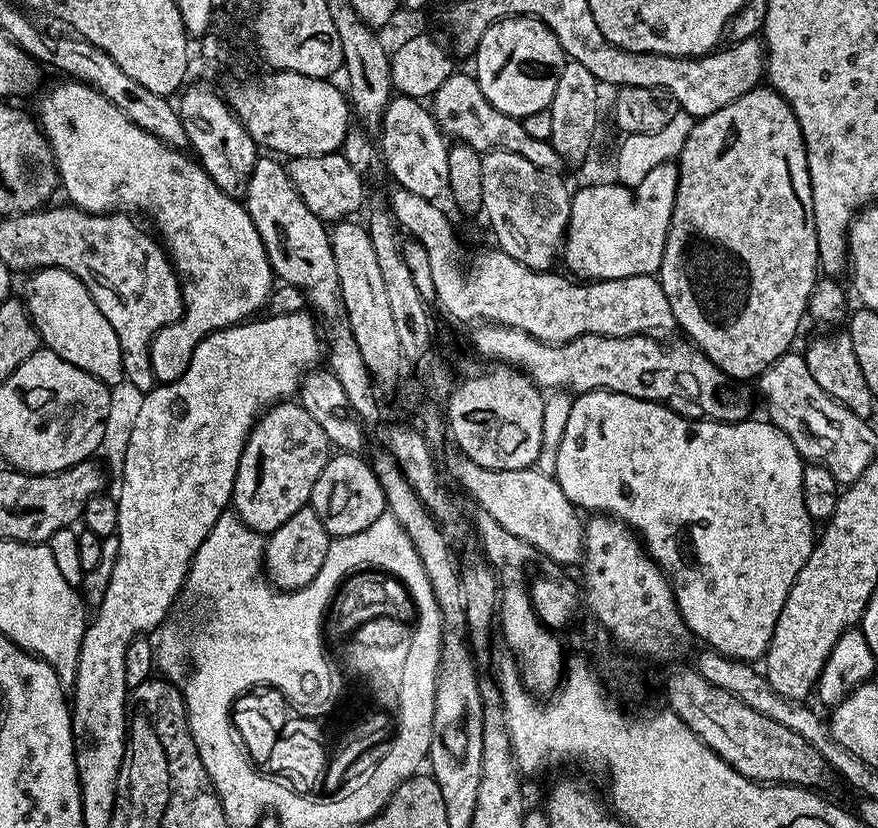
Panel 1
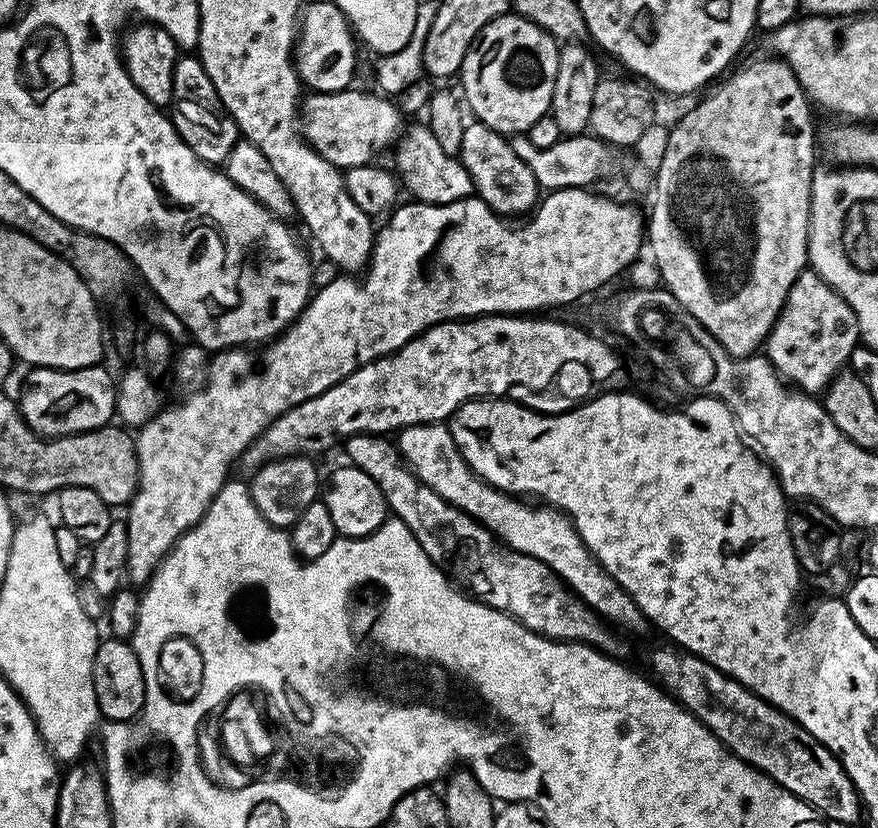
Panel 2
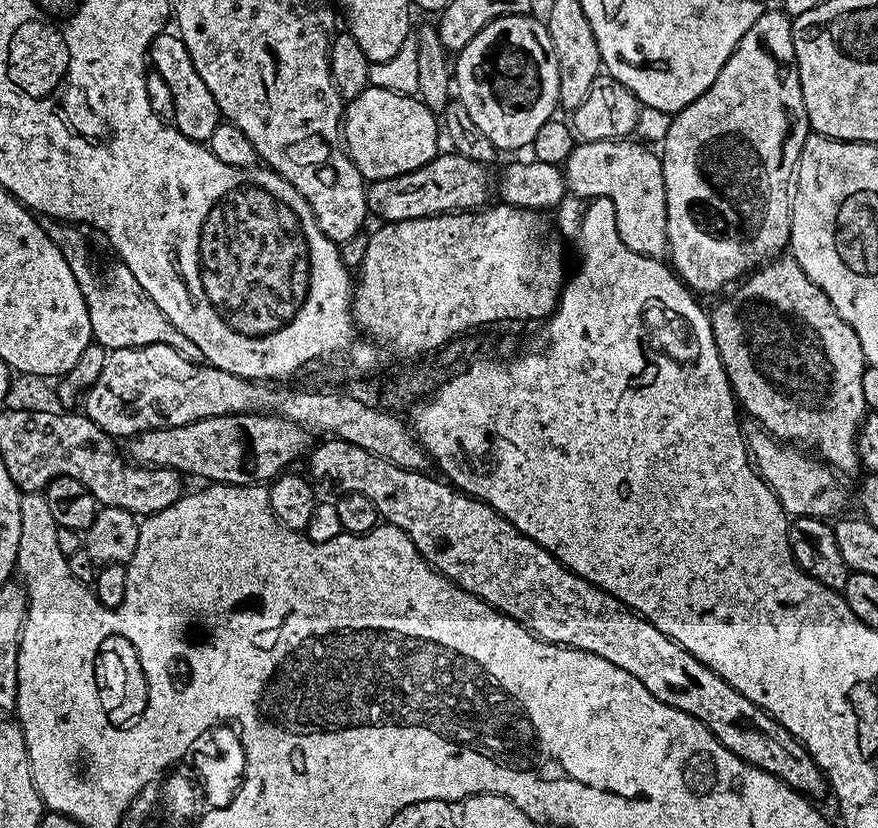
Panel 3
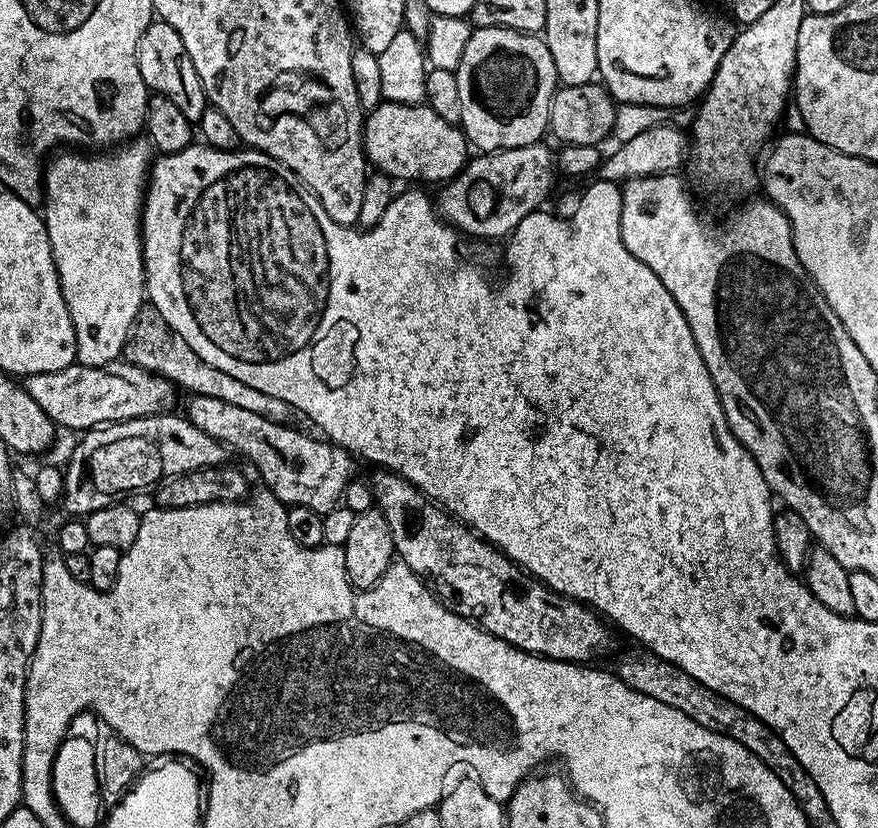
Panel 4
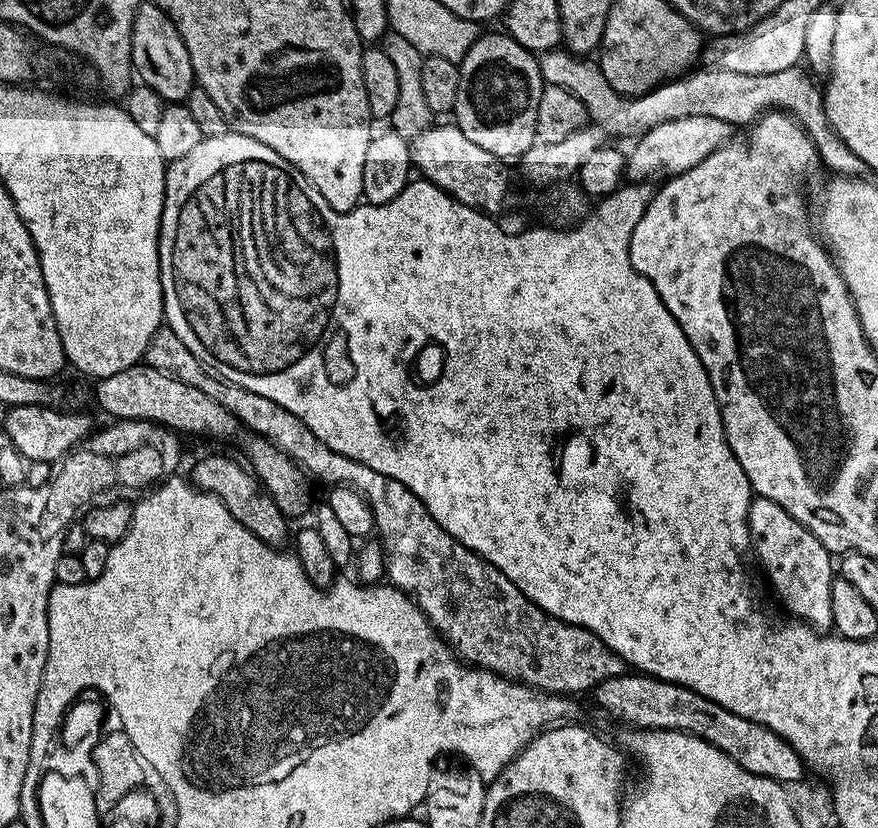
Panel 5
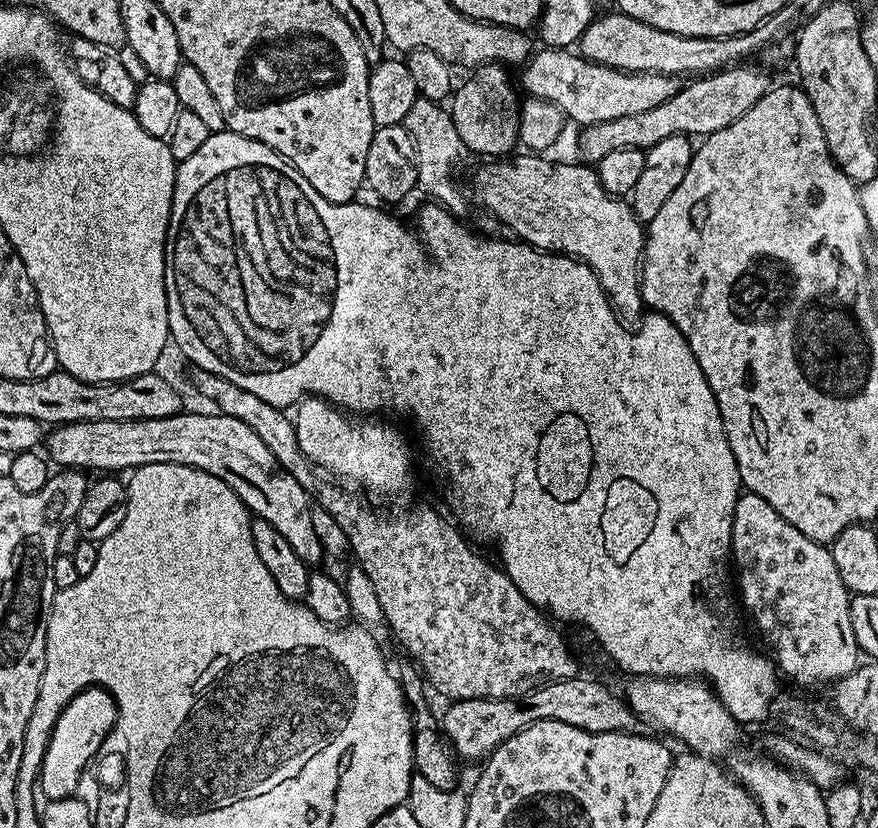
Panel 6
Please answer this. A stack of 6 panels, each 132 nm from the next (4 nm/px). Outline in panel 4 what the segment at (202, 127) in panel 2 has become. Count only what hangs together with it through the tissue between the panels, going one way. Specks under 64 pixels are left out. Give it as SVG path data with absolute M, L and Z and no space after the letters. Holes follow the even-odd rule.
M159 18L153 19L152 25L140 39L138 70L142 70L146 86L155 95L170 98L170 102L174 102L174 106L178 106L178 110L182 110L188 120L200 121L205 108L209 107L208 98L194 70L194 62L190 62L190 54L186 54L186 46L182 46L182 38L174 26Z

